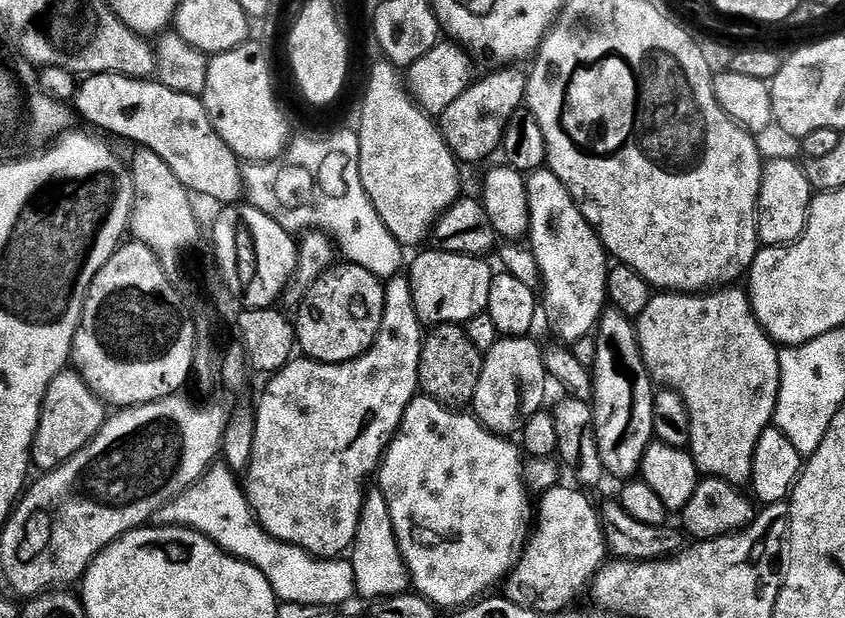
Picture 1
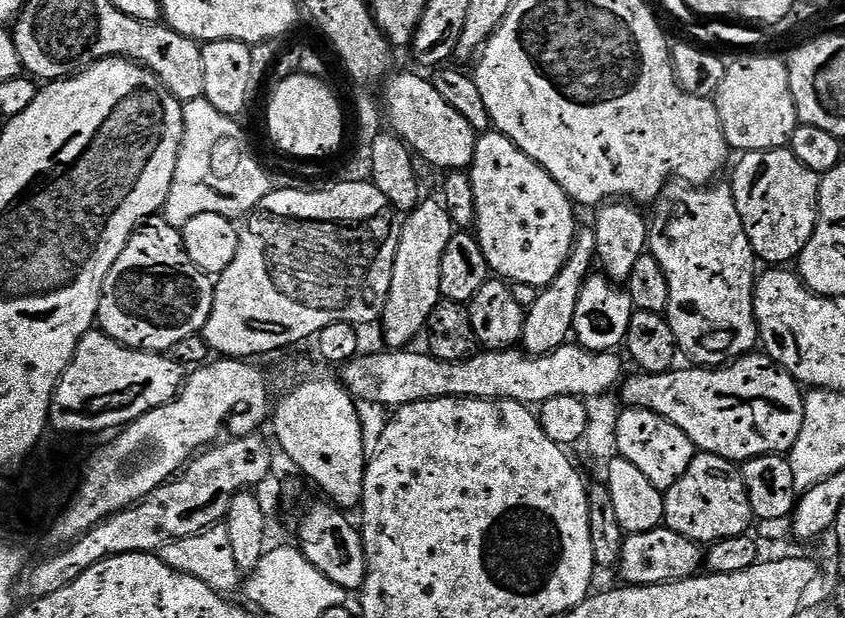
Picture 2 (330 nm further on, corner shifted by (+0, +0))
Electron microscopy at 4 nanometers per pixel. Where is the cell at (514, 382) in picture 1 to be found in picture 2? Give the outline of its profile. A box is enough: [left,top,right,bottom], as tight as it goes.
[523,226,597,356]

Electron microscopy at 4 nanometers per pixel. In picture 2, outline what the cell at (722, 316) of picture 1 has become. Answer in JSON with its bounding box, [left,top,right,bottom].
[648,182,760,368]

